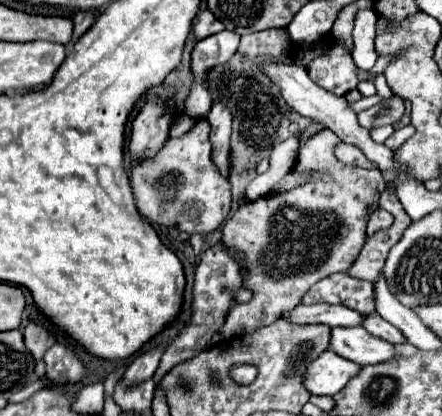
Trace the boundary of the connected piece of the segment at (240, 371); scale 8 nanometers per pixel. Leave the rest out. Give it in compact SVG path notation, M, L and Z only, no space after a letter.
M236 365L230 375L238 385L248 385L248 383L252 383L256 379L256 367L252 367L252 365Z

